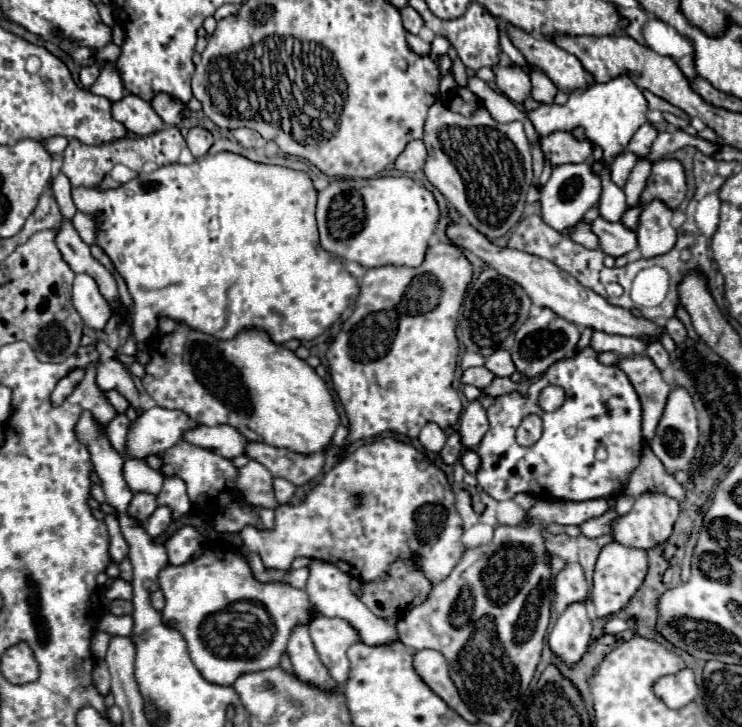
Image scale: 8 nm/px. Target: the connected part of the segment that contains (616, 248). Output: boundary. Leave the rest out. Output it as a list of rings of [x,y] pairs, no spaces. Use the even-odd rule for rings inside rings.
[[[599,216],[597,220],[591,222],[591,228],[599,238],[599,248],[613,258],[619,258],[637,248],[635,232],[625,228],[621,222],[611,224]]]

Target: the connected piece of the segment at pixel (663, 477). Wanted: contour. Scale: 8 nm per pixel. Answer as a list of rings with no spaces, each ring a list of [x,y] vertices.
[[[645,446],[643,456],[641,456],[641,464],[631,474],[629,484],[625,486],[625,494],[637,498],[639,494],[643,494],[647,490],[669,494],[677,502],[683,502],[687,498],[685,488],[671,474],[665,472],[661,460],[651,452],[651,448]]]

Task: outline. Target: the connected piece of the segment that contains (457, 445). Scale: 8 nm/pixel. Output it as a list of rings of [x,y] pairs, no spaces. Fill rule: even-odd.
[[[453,432],[453,434],[447,438],[447,442],[445,442],[443,450],[441,450],[441,460],[443,460],[445,464],[455,464],[455,462],[459,460],[459,456],[461,456],[461,450],[463,450],[463,446],[461,446],[459,432]]]

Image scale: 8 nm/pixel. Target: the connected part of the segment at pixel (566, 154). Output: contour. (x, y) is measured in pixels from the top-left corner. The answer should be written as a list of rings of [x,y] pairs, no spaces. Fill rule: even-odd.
[[[551,132],[551,136],[539,136],[539,148],[553,168],[559,164],[579,164],[591,158],[591,142],[577,142],[569,132]]]

